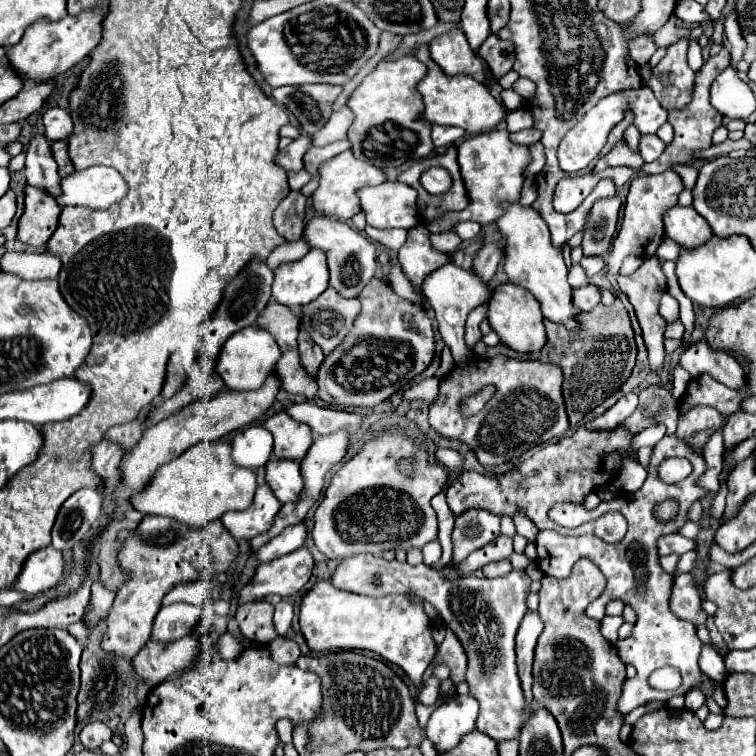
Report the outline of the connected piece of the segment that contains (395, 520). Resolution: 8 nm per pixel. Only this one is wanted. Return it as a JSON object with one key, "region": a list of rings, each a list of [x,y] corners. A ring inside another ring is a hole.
{"region":[[[389,426],[383,434],[375,436],[373,440],[365,442],[361,452],[357,452],[349,462],[345,462],[337,474],[331,478],[329,488],[325,490],[323,502],[315,510],[315,526],[313,526],[313,542],[323,552],[325,558],[347,558],[361,552],[369,554],[383,554],[385,550],[405,550],[411,548],[423,548],[427,542],[437,538],[437,516],[431,508],[431,498],[439,492],[443,492],[447,486],[447,474],[445,470],[435,462],[435,458],[429,454],[429,448],[403,434],[401,428]],[[403,454],[415,454],[417,468],[413,478],[405,478],[397,472],[395,464]]]}

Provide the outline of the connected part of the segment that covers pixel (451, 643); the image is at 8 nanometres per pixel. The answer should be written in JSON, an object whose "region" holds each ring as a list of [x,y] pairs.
{"region":[[[447,628],[447,634],[445,634],[445,640],[439,644],[437,648],[437,654],[431,662],[431,666],[439,666],[439,664],[445,664],[449,666],[451,670],[451,680],[455,684],[459,682],[465,682],[465,664],[467,664],[467,658],[465,658],[465,652],[457,640],[457,636]]]}

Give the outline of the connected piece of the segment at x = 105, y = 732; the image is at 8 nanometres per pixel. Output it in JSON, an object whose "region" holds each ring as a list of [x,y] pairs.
{"region":[[[103,722],[87,724],[87,726],[81,730],[81,734],[79,734],[79,738],[81,738],[81,742],[83,742],[83,746],[85,746],[87,750],[99,750],[101,742],[111,740],[111,736],[113,736],[113,730],[111,730],[107,724],[103,724]]]}

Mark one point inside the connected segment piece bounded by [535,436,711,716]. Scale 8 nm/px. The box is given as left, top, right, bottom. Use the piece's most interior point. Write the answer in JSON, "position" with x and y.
{"position":[659,638]}

